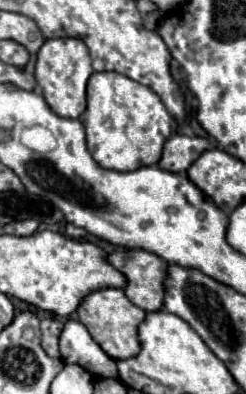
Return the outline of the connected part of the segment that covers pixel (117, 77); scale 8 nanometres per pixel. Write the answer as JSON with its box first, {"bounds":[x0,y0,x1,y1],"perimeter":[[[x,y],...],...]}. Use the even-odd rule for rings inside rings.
{"bounds":[80,73,172,171],"perimeter":[[[92,73],[86,89],[86,111],[80,121],[86,127],[88,151],[94,161],[114,171],[134,171],[142,165],[158,163],[162,145],[170,137],[172,117],[160,97],[120,73]]]}

